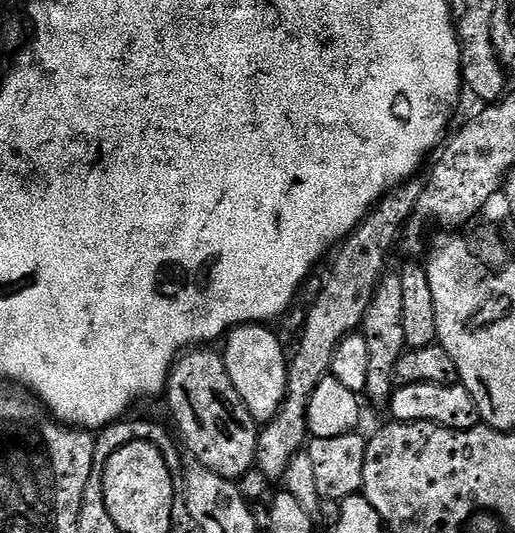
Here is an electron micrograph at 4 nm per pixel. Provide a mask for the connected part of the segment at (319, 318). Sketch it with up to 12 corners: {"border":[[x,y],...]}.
{"border":[[422,183],[382,198],[338,249],[255,466],[284,479],[310,398],[365,319]]}

